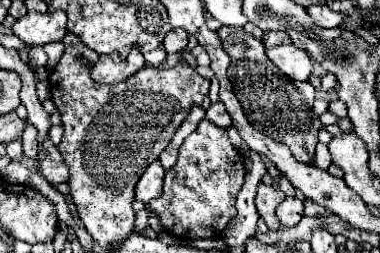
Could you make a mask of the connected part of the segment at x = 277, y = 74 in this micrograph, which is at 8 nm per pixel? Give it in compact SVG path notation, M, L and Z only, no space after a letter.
M225 25L219 29L219 37L223 41L225 53L231 57L229 63L229 81L233 85L233 91L245 111L245 117L249 123L259 129L261 133L267 133L275 141L281 141L291 149L291 153L303 161L309 163L315 145L317 145L317 133L319 133L319 117L313 113L313 101L315 101L315 89L309 81L293 81L287 75L283 75L265 55L265 45L245 33L243 29L231 29Z

